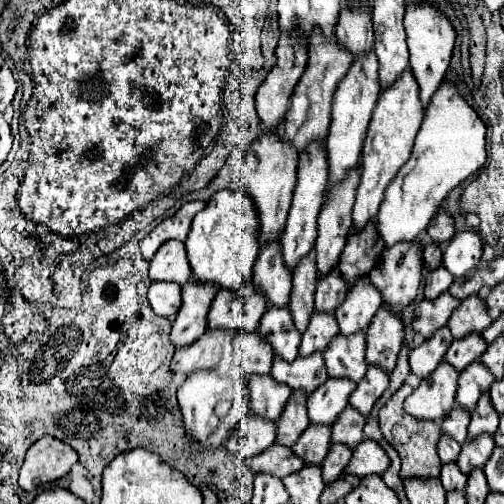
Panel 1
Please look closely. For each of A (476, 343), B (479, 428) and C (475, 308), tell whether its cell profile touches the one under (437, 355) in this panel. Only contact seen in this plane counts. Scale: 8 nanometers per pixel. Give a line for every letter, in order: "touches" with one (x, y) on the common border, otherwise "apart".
A: touches (448, 350)
B: apart
C: touches (450, 332)

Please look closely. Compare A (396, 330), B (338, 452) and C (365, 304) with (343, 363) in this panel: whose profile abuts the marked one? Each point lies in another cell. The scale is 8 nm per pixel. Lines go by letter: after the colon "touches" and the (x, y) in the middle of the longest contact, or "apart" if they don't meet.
A: touches (365, 348)
B: apart
C: touches (350, 335)

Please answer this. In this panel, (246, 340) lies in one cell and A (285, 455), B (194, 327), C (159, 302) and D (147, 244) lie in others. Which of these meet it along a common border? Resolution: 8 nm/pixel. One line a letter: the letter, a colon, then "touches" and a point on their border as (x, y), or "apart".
A: apart
B: apart
C: apart
D: apart

